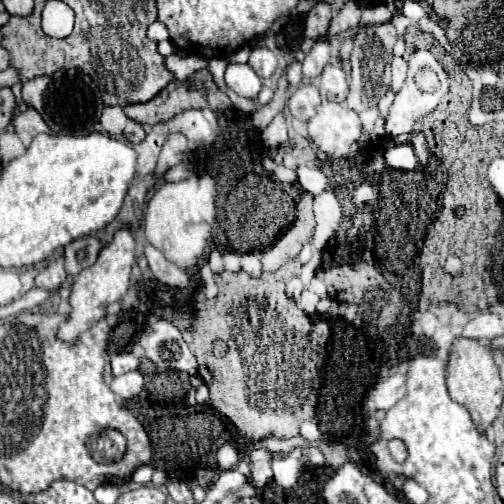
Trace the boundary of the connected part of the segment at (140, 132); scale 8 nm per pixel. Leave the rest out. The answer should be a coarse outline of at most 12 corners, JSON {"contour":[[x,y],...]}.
{"contour":[[128,120],[122,134],[132,144],[142,142],[144,128]]}

